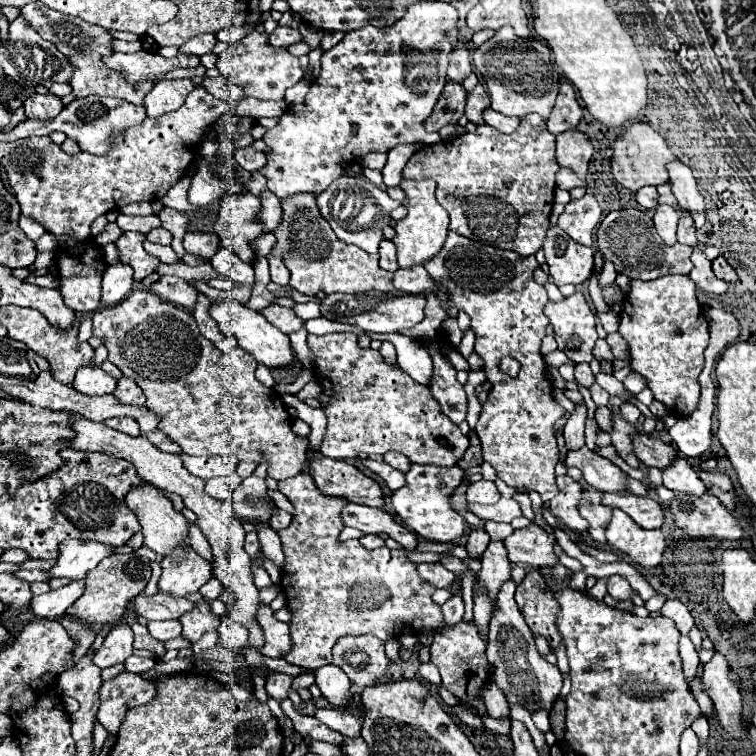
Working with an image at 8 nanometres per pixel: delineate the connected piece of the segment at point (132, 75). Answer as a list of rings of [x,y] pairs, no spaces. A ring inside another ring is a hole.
[[[145,50],[135,52],[135,54],[121,54],[121,52],[113,52],[111,56],[103,56],[103,64],[119,74],[123,74],[123,78],[127,78],[127,82],[145,82],[147,78],[151,78],[151,82],[159,82],[163,80],[163,76],[175,68],[181,68],[179,58],[163,58],[161,54],[149,54]]]

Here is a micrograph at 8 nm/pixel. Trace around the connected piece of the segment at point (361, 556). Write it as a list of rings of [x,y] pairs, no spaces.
[[[299,472],[297,476],[279,482],[279,490],[295,506],[295,514],[289,528],[279,530],[279,538],[285,552],[281,588],[287,598],[287,606],[291,610],[289,626],[291,626],[291,640],[293,640],[293,648],[285,656],[287,662],[309,668],[309,670],[317,670],[325,664],[331,664],[331,656],[333,656],[331,650],[335,642],[347,634],[351,636],[373,634],[379,640],[387,642],[389,638],[397,638],[405,634],[419,636],[419,630],[427,630],[443,622],[441,606],[435,604],[431,598],[435,592],[435,586],[419,578],[415,564],[407,560],[403,550],[391,550],[387,546],[377,550],[367,550],[365,546],[361,546],[359,540],[337,542],[337,534],[343,528],[339,510],[345,504],[345,498],[321,494],[307,472]]]

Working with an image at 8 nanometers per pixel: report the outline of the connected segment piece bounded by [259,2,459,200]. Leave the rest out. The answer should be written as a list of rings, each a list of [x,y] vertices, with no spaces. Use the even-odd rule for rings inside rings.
[[[415,2],[415,6],[409,6],[407,14],[393,26],[387,26],[387,30],[375,26],[351,30],[339,44],[323,52],[321,74],[311,84],[303,104],[289,106],[277,126],[269,128],[263,136],[263,142],[267,144],[267,164],[259,172],[267,178],[267,188],[281,200],[303,192],[317,196],[327,190],[331,182],[343,176],[347,164],[353,164],[365,154],[389,152],[397,144],[407,142],[433,142],[427,140],[427,132],[423,130],[423,122],[431,116],[431,74],[445,74],[445,68],[449,66],[449,56],[459,44],[457,18],[457,8],[449,2]],[[411,48],[421,52],[417,54],[419,58],[407,54]],[[423,50],[437,50],[437,62],[425,62]]]

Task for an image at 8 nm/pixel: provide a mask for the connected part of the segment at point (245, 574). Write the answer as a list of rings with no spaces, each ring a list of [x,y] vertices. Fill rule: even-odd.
[[[79,418],[77,422],[71,422],[71,428],[77,432],[77,438],[71,442],[71,448],[75,448],[75,450],[103,450],[103,452],[113,454],[117,458],[129,460],[137,468],[137,472],[143,480],[147,480],[149,484],[153,484],[157,488],[163,488],[167,492],[179,494],[183,498],[185,506],[197,514],[197,526],[201,528],[201,532],[209,540],[213,556],[215,556],[213,574],[221,580],[223,586],[233,588],[233,592],[237,596],[229,614],[231,614],[231,618],[235,618],[237,622],[241,622],[249,630],[249,646],[259,650],[263,646],[263,630],[261,630],[259,622],[255,622],[255,614],[261,606],[259,590],[253,584],[251,558],[243,550],[243,540],[245,540],[247,532],[243,530],[241,520],[235,516],[233,504],[231,502],[219,502],[219,500],[207,496],[203,492],[203,480],[185,470],[179,454],[161,452],[145,436],[135,436],[133,438],[133,436],[123,434],[123,432],[111,430],[105,424],[97,424],[97,422],[91,422],[91,420],[85,420],[85,418]]]

